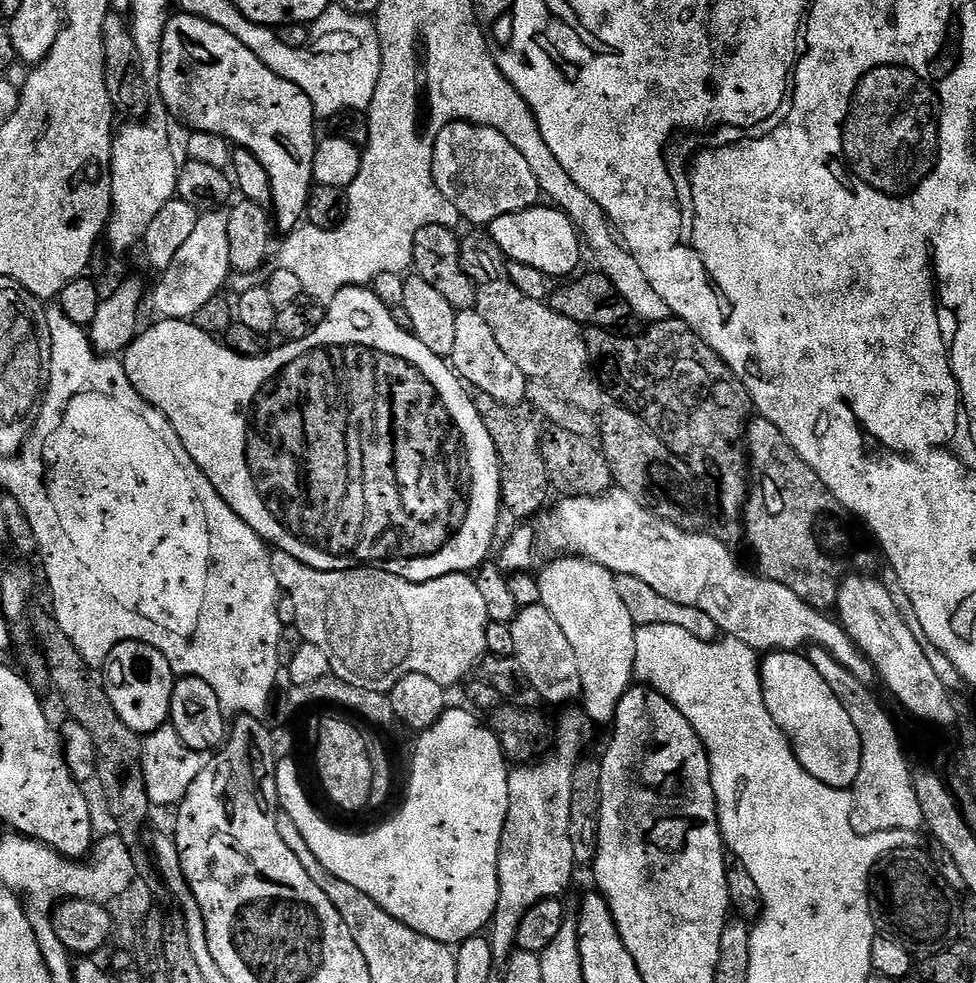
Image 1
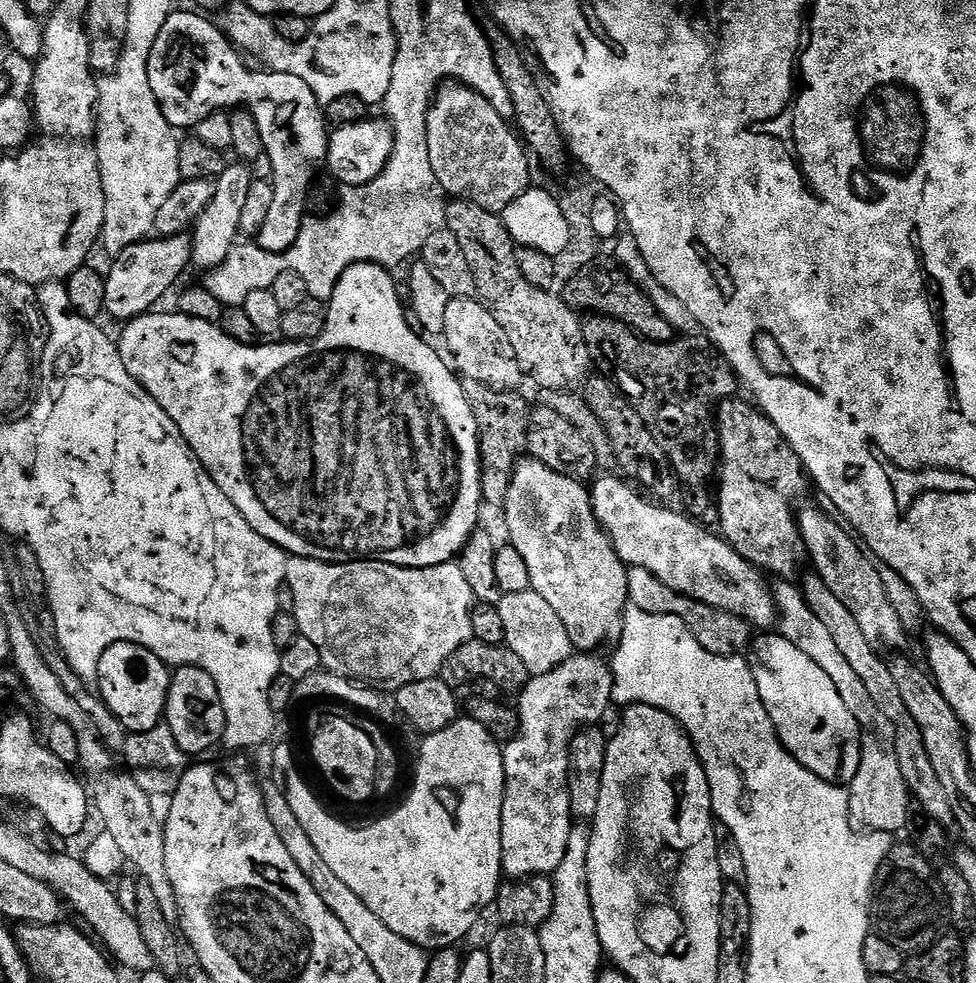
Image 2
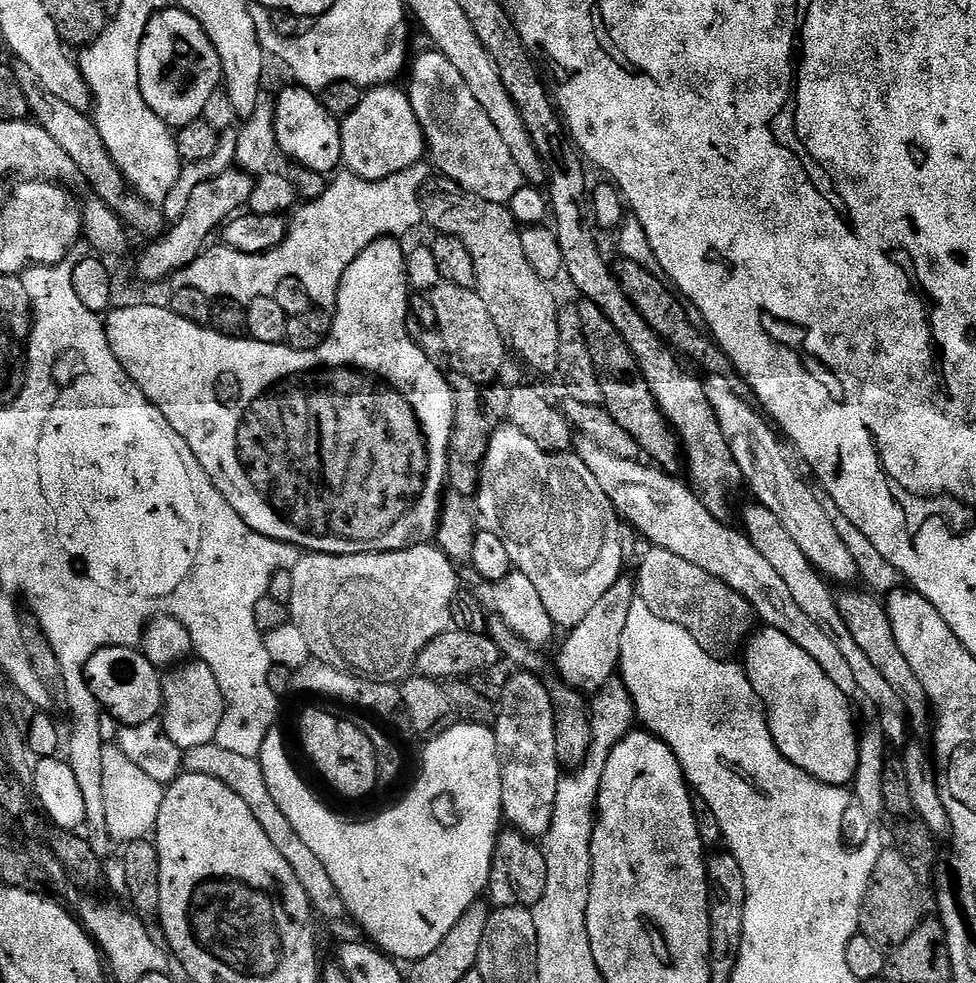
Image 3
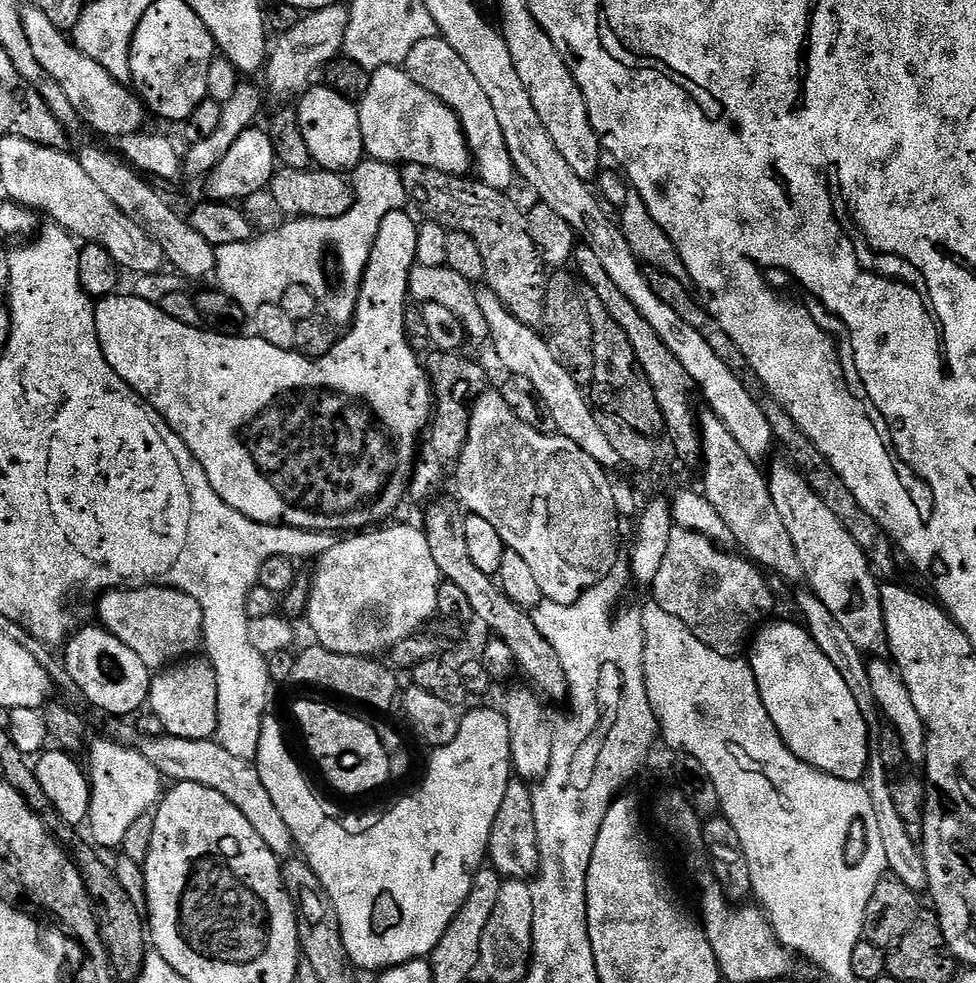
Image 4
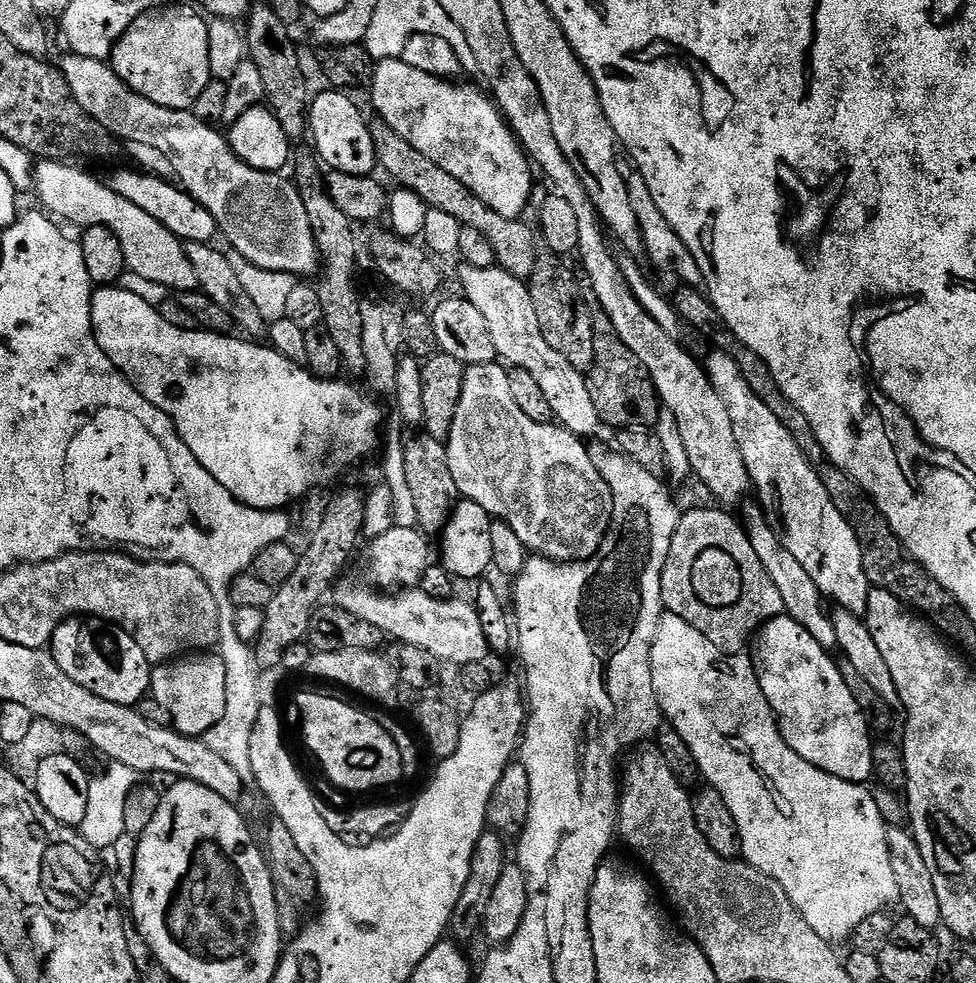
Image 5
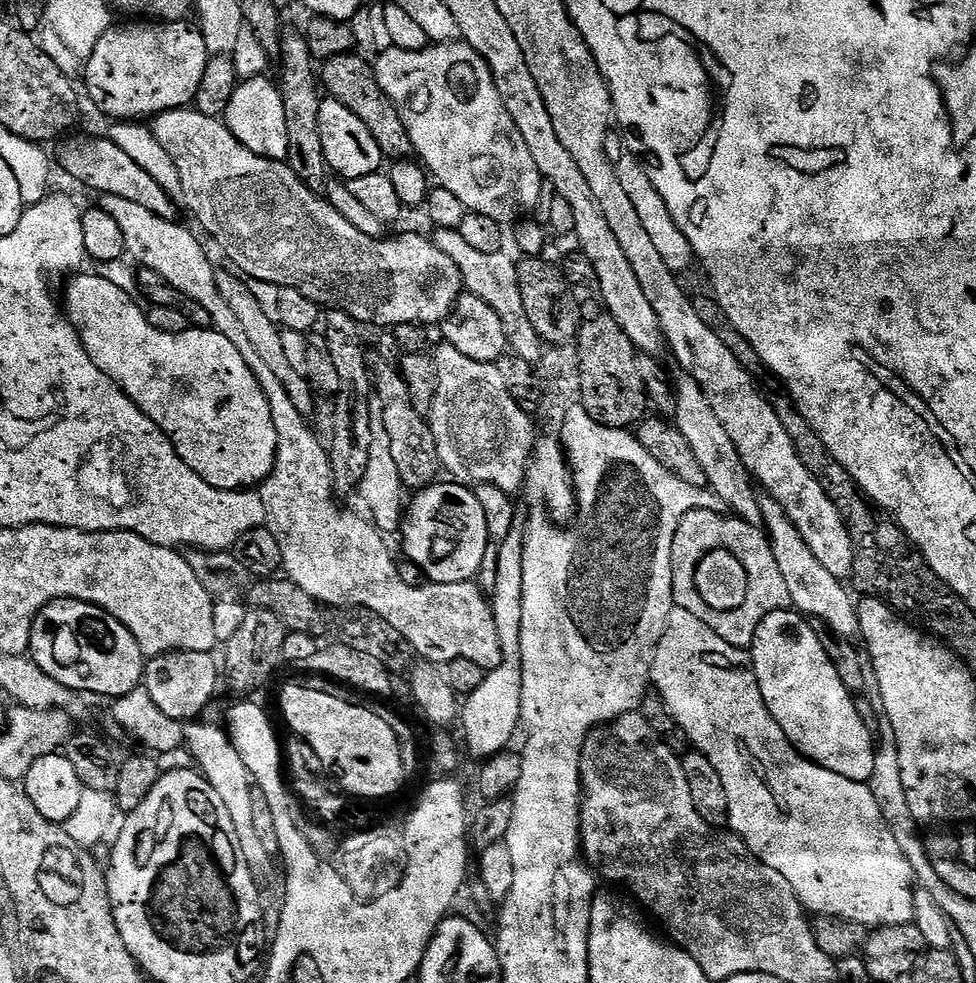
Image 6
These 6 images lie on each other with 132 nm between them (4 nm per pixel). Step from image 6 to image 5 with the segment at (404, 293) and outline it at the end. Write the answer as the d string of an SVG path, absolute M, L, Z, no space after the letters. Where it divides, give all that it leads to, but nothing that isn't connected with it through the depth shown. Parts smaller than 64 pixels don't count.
M68 54L64 61L58 64L61 74L66 78L78 106L94 118L117 141L125 145L130 142L142 142L142 146L154 146L154 150L162 150L166 158L170 158L170 166L174 166L176 180L184 191L191 194L195 200L202 202L210 214L214 214L214 222L221 237L228 239L231 251L237 256L246 258L254 266L271 272L285 272L297 278L312 278L317 275L321 267L319 248L316 245L314 232L310 228L310 221L306 214L299 191L295 183L287 175L279 172L263 172L254 170L246 162L242 162L232 152L228 145L227 135L217 130L213 125L202 122L190 110L174 110L166 106L158 106L158 102L150 102L150 98L142 98L130 86L118 78L111 63L94 58L86 58L75 54Z

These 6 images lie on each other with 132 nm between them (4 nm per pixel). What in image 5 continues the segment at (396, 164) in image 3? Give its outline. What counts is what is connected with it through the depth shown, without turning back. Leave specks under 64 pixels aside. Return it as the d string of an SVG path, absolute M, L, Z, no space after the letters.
M402 59L379 61L375 65L370 85L375 115L384 120L386 126L394 130L394 134L402 134L402 138L406 138L414 150L426 154L430 162L442 166L450 178L458 178L458 182L482 198L490 210L502 214L502 218L507 220L523 217L524 207L532 196L533 165L491 95L484 90L479 92L472 84L456 83L460 82L426 74L426 70L414 70L414 66L406 66Z

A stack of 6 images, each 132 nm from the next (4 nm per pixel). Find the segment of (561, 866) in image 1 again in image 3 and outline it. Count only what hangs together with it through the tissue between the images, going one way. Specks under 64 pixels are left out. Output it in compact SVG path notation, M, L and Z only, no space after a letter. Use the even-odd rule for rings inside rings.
M622 578L608 591L590 610L577 626L567 633L564 645L560 648L560 676L559 679L578 688L585 694L596 694L613 683L620 666L622 654L622 634L626 630L626 618L630 615L632 601L637 599L638 588L628 578ZM523 670L515 673L508 681L503 681L498 711L494 721L496 741L500 747L500 754L504 761L502 764L502 806L504 807L504 820L515 831L529 838L544 838L552 829L552 819L556 810L556 799L562 779L562 765L558 758L558 738L556 737L556 715L552 705L549 685L543 684L537 673ZM613 675L613 676L612 676Z

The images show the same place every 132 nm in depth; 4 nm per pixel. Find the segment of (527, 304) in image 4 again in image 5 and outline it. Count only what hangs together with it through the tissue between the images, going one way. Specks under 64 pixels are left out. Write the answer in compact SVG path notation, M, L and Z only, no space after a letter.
M373 119L369 123L368 129L374 138L376 162L382 172L384 168L385 174L390 179L397 180L395 183L399 187L418 194L418 198L422 198L422 202L429 208L446 210L446 214L458 218L458 222L464 227L486 234L486 242L490 242L490 246L494 246L496 263L499 267L505 268L510 274L521 278L531 276L538 255L538 249L536 249L536 244L538 248L538 236L533 229L532 233L523 224L525 222L523 219L507 220L502 218L502 214L490 210L490 206L486 206L486 202L482 202L482 198L474 195L469 188L462 186L462 182L458 182L458 178L450 178L450 174L446 174L446 170L442 170L442 166L430 162L430 158L426 158L426 154L414 150L414 146L410 146L410 142L406 142L406 138L402 138L402 134L394 134L394 130L390 130L390 126L386 126L384 120Z

